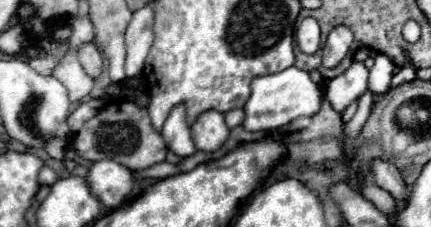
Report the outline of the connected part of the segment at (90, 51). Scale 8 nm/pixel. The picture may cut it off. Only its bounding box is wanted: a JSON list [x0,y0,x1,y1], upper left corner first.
[78,43,102,75]

